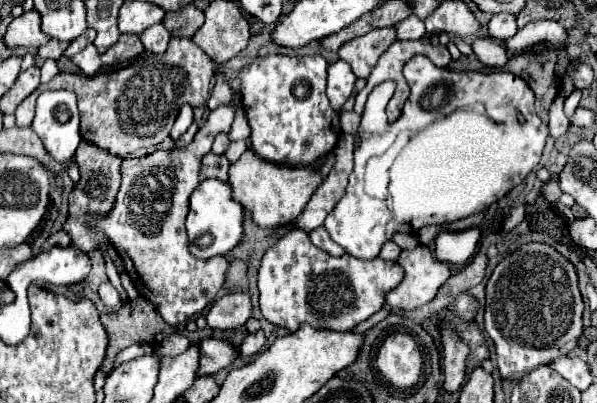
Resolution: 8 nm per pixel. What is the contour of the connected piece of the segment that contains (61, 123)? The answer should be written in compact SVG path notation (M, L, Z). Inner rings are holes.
M69 90L43 92L37 100L31 128L39 134L47 152L55 160L69 160L81 142L77 96Z

